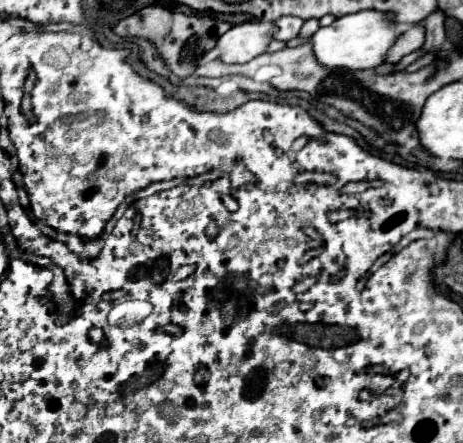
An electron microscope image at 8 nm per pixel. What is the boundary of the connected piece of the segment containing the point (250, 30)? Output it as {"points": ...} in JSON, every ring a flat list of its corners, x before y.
{"points":[[247,21,229,29,217,43,221,59,225,63,247,63,257,55,267,51,267,45,273,41,277,27,275,23]]}

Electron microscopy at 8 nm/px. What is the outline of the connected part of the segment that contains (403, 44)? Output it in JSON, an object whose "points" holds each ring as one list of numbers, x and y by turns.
{"points":[[417,23,413,27,409,27,401,39,393,45,393,49,389,51,387,55,387,63,399,63,403,55,419,49,423,45,423,39,425,39,425,25,423,23]]}

